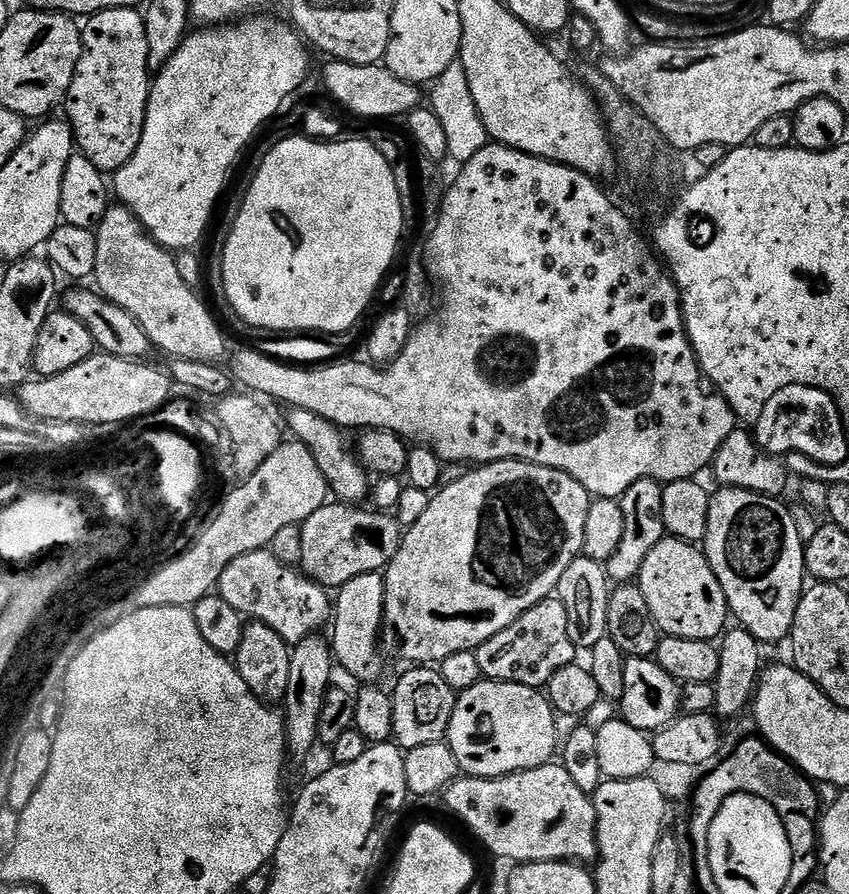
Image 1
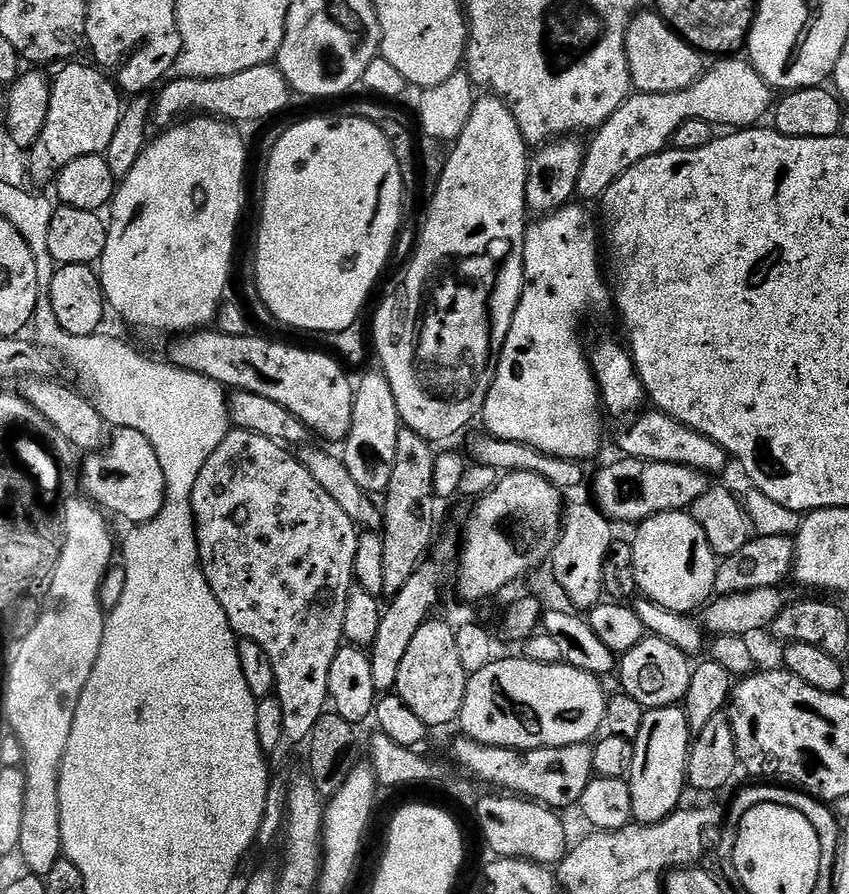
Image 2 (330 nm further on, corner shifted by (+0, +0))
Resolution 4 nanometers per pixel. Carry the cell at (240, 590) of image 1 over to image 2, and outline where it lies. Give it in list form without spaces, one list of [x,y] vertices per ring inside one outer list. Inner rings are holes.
[[[233,427],[222,438],[222,446],[210,454],[206,466],[202,466],[202,474],[198,474],[198,482],[194,482],[194,494],[192,495],[192,513],[196,519],[196,541],[200,551],[200,569],[204,572],[206,582],[210,582],[210,590],[214,590],[214,598],[226,610],[226,618],[230,618],[230,626],[236,631],[237,637],[258,642],[262,650],[266,650],[266,658],[270,658],[270,666],[274,666],[274,678],[276,679],[276,699],[282,702],[282,742],[279,755],[288,756],[296,747],[307,745],[308,737],[312,735],[318,718],[322,718],[329,707],[328,683],[330,682],[330,666],[334,662],[334,654],[345,643],[342,622],[346,619],[346,602],[350,590],[354,586],[354,558],[358,554],[358,542],[361,533],[357,524],[352,521],[350,514],[326,494],[326,490],[314,480],[310,470],[300,463],[295,455],[292,456],[285,445],[277,440],[262,438],[262,434],[254,434],[245,428]]]

